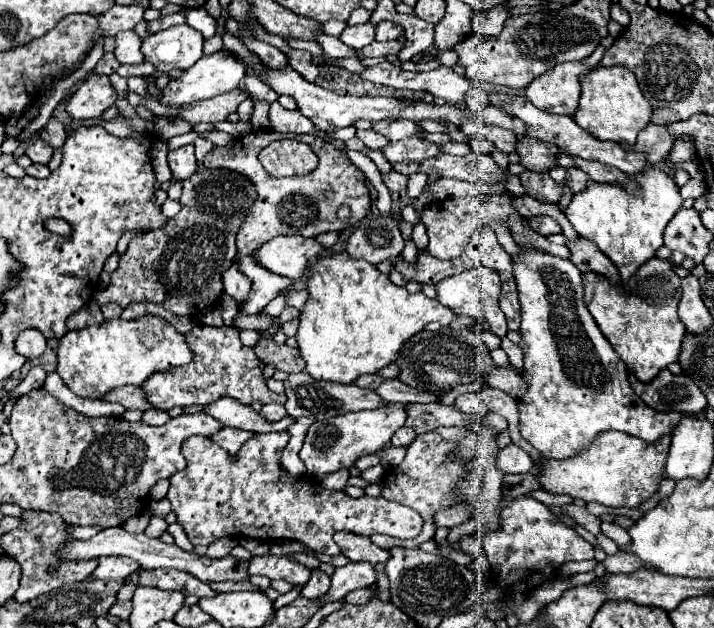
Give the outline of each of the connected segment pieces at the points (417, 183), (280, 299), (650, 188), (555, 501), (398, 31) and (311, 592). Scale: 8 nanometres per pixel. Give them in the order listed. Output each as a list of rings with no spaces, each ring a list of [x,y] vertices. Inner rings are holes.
[[[424,173],[410,175],[410,181],[408,181],[408,193],[406,193],[406,197],[402,199],[402,207],[408,205],[414,197],[418,197],[418,193],[422,193],[422,189],[426,187],[426,181],[428,181],[428,177],[426,177]]]
[[[284,291],[284,293],[280,293],[272,303],[268,303],[268,307],[264,309],[264,313],[268,313],[268,315],[272,315],[272,317],[278,317],[282,311],[284,311],[284,307],[286,307],[286,301],[288,301],[288,293],[290,291]]]
[[[652,165],[644,171],[646,173],[636,177],[642,187],[640,195],[630,195],[620,189],[620,185],[600,185],[596,181],[588,181],[588,189],[574,193],[570,205],[564,209],[578,235],[596,243],[598,249],[618,267],[623,284],[656,255],[658,247],[664,245],[664,227],[682,207],[678,185],[668,173]]]
[[[542,489],[533,491],[529,493],[528,496],[533,497],[534,499],[544,503],[547,506],[561,507],[562,505],[570,504],[574,501],[574,499],[572,499],[570,496],[554,495]]]
[[[382,21],[376,27],[376,39],[378,41],[396,41],[398,37],[404,35],[404,27],[392,21]]]
[[[312,569],[310,581],[302,587],[302,593],[300,595],[314,601],[314,599],[322,597],[328,591],[328,587],[330,587],[330,577],[324,571],[320,571],[320,569]]]

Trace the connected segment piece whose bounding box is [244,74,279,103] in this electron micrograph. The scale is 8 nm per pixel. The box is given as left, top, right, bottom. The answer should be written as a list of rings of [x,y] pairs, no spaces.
[[[248,74],[244,78],[244,84],[246,90],[249,92],[253,99],[265,100],[272,103],[278,100],[279,96],[275,91],[273,91],[269,86],[264,84],[257,76],[254,74]]]

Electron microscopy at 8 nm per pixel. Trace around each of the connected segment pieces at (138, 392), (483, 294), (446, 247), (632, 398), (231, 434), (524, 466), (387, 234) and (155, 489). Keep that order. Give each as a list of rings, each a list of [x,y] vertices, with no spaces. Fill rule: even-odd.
[[[118,387],[114,391],[110,391],[104,401],[114,401],[114,403],[122,403],[126,409],[140,409],[140,411],[148,411],[154,409],[152,405],[148,405],[148,401],[144,401],[144,391],[140,387]]]
[[[474,267],[470,271],[462,271],[458,275],[452,275],[444,281],[440,281],[436,285],[438,291],[438,301],[446,307],[450,307],[456,315],[468,315],[474,321],[486,323],[488,329],[498,335],[504,337],[508,327],[506,327],[506,317],[498,305],[498,297],[500,297],[500,277],[496,271],[488,269],[488,267]]]
[[[484,195],[484,197],[462,197],[462,199],[448,199],[448,201],[438,201],[426,207],[422,221],[428,229],[428,251],[438,257],[438,259],[456,259],[460,257],[472,235],[482,227],[490,225],[490,221],[504,221],[512,213],[518,213],[512,205],[510,195]]]
[[[524,249],[522,253],[522,259],[512,259],[516,287],[522,305],[522,379],[528,385],[524,397],[518,399],[522,437],[546,459],[568,459],[586,449],[596,439],[596,435],[604,431],[614,429],[624,431],[628,435],[636,435],[644,441],[658,441],[664,433],[670,431],[670,427],[676,427],[682,417],[680,413],[658,413],[652,407],[644,405],[644,401],[632,391],[624,361],[620,361],[612,345],[600,333],[594,317],[588,313],[588,307],[584,305],[582,273],[576,269],[576,265],[572,261],[552,257],[548,253],[540,253],[534,249]]]
[[[222,427],[212,439],[224,447],[226,451],[230,454],[232,459],[236,457],[239,449],[252,437],[254,433],[252,431],[244,431],[244,429],[232,429],[232,427]]]
[[[514,443],[500,449],[496,455],[496,465],[502,473],[528,473],[534,467],[530,455]]]
[[[376,217],[368,227],[358,227],[348,239],[348,255],[366,259],[372,265],[382,261],[396,261],[404,249],[404,237],[390,217]]]
[[[160,479],[152,487],[150,491],[150,499],[154,501],[159,501],[166,497],[170,483],[168,479]]]

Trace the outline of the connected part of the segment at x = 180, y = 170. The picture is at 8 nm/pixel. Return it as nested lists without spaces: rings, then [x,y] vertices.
[[[184,145],[176,151],[168,153],[168,165],[172,171],[172,177],[178,181],[188,179],[192,173],[198,171],[198,163],[194,157],[194,145]]]

